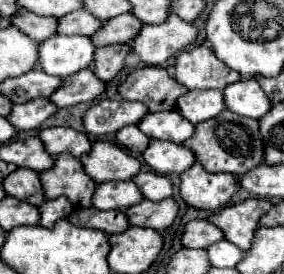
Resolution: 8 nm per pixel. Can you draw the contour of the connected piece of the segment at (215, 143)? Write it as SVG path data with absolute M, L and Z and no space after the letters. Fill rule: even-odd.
M221 112L217 118L205 120L195 126L195 134L183 142L183 146L193 148L197 162L203 164L207 172L231 172L235 176L243 176L251 168L263 164L263 142L259 132L259 122L253 118L237 116L235 112ZM257 140L259 140L259 152L257 152Z

